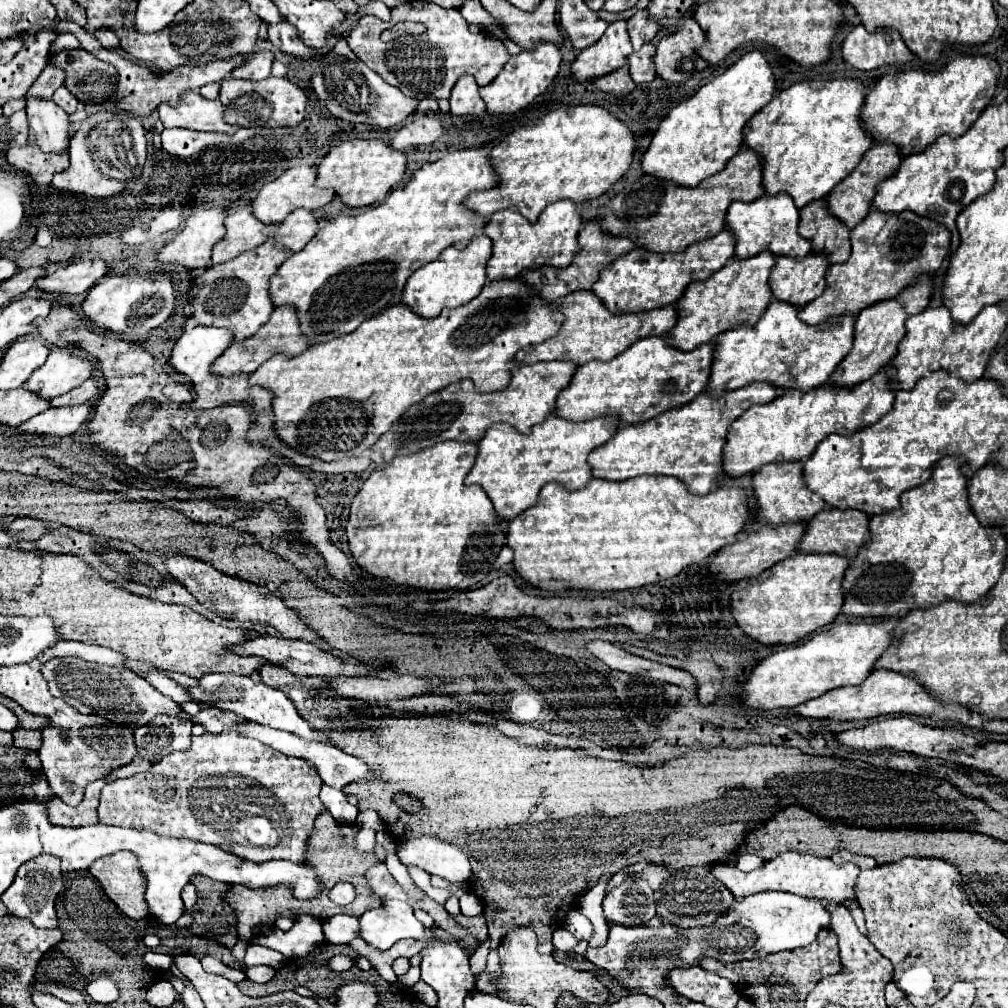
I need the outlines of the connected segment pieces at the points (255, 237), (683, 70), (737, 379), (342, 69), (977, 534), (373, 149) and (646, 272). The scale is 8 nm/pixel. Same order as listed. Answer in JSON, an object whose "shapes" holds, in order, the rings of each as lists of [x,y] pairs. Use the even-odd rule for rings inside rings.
{"shapes":[[[[244,205],[226,215],[224,227],[226,227],[224,239],[218,241],[212,249],[212,263],[234,259],[240,253],[262,245],[270,235],[274,235],[278,225],[258,223],[258,219],[254,219],[250,211],[250,205]]],[[[684,17],[684,25],[670,37],[664,37],[656,47],[656,71],[668,83],[684,83],[694,71],[704,69],[698,51],[704,45],[704,31],[694,17]]],[[[772,301],[756,325],[726,331],[714,339],[712,375],[704,391],[712,397],[720,397],[726,391],[746,387],[754,381],[800,391],[820,387],[848,355],[852,347],[854,321],[856,317],[832,317],[826,325],[822,323],[812,327],[798,319],[796,307],[784,301]]],[[[340,39],[324,57],[320,57],[320,71],[312,77],[312,87],[334,117],[352,123],[370,123],[380,129],[400,125],[418,107],[418,99],[406,97],[398,87],[388,85],[380,75],[368,69],[368,65],[348,47],[346,39]]],[[[944,457],[934,463],[934,471],[926,483],[902,493],[900,509],[870,517],[870,541],[862,545],[844,573],[842,615],[848,619],[896,619],[904,609],[930,609],[948,599],[972,605],[996,585],[1006,559],[1006,537],[998,527],[984,527],[978,523],[968,505],[966,481],[968,477],[962,473],[962,459]]],[[[350,139],[342,145],[330,149],[324,161],[318,165],[316,171],[316,187],[332,189],[340,195],[346,207],[368,207],[376,201],[382,203],[388,191],[400,183],[406,169],[406,155],[394,151],[390,145],[384,145],[378,139],[364,141],[364,139]]],[[[728,229],[720,231],[716,237],[704,239],[696,245],[690,245],[682,253],[648,253],[646,249],[632,249],[630,253],[618,257],[612,267],[606,267],[600,273],[600,279],[594,283],[592,293],[608,307],[612,313],[640,313],[666,305],[674,305],[686,287],[694,281],[704,281],[714,271],[722,269],[734,255],[734,237]]]]}

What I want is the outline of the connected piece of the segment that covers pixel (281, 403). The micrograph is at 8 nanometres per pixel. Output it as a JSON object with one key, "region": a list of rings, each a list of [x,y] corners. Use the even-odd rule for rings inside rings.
{"region":[[[502,279],[502,281],[492,281],[490,285],[486,285],[478,297],[474,297],[468,305],[458,307],[458,309],[446,309],[442,311],[440,317],[436,319],[424,319],[420,315],[414,315],[406,305],[392,305],[386,311],[380,311],[378,315],[374,315],[372,319],[366,319],[356,331],[352,331],[350,335],[344,335],[344,339],[334,339],[330,343],[320,343],[320,345],[310,345],[302,355],[296,357],[286,357],[286,355],[274,355],[272,359],[268,359],[264,365],[260,365],[252,375],[250,375],[250,385],[260,385],[268,391],[272,391],[272,409],[274,409],[274,419],[272,419],[272,427],[274,427],[274,435],[286,443],[288,447],[296,449],[302,455],[308,457],[316,457],[322,461],[336,461],[342,457],[358,457],[362,455],[368,447],[372,447],[376,443],[376,439],[380,435],[384,435],[390,425],[400,417],[400,413],[404,413],[410,405],[420,403],[426,395],[454,383],[454,381],[462,381],[462,379],[470,379],[476,383],[476,391],[478,393],[494,393],[494,391],[502,391],[508,387],[510,383],[510,375],[512,375],[512,367],[514,367],[514,355],[520,349],[526,349],[530,345],[542,343],[544,339],[550,339],[558,327],[560,327],[562,315],[558,313],[556,305],[548,305],[546,301],[542,301],[540,297],[536,297],[534,287],[526,287],[526,283],[518,283],[518,279]]]}

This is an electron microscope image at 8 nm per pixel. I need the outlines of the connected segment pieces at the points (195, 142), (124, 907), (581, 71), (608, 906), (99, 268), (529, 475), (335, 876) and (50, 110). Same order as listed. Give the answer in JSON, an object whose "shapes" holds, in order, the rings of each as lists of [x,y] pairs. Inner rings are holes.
{"shapes":[[[[164,129],[162,131],[162,149],[176,157],[192,157],[194,153],[214,147],[214,145],[230,145],[244,143],[254,137],[256,129],[238,129],[234,135],[218,135],[218,133],[202,133],[202,131],[184,131],[184,129]]],[[[130,851],[96,859],[90,865],[90,873],[100,881],[104,893],[126,917],[144,919],[148,915],[144,901],[146,879],[142,879],[142,871],[138,871],[138,863],[134,863],[134,855],[130,855]]],[[[626,21],[608,25],[602,39],[588,49],[582,49],[572,63],[572,77],[580,83],[604,77],[628,63],[632,43],[626,35]]],[[[630,875],[620,887],[604,897],[604,919],[610,925],[636,927],[656,917],[654,891],[644,879]]],[[[100,259],[78,261],[56,269],[52,275],[36,279],[36,287],[46,293],[78,295],[92,289],[106,275],[106,263]]],[[[550,415],[528,435],[516,433],[516,429],[510,429],[510,425],[506,423],[492,423],[486,429],[486,435],[478,441],[476,463],[466,475],[466,485],[482,485],[486,495],[494,503],[496,515],[500,519],[514,519],[536,503],[540,489],[550,481],[560,483],[568,491],[586,487],[592,479],[586,455],[612,439],[616,431],[618,419],[614,417],[598,417],[574,423]]],[[[322,813],[316,823],[314,823],[314,831],[312,831],[312,837],[308,841],[308,853],[306,853],[306,859],[304,863],[314,867],[316,869],[316,875],[324,887],[324,893],[328,893],[336,883],[340,881],[348,881],[356,887],[356,899],[352,905],[348,907],[340,907],[340,909],[334,909],[336,905],[328,905],[326,909],[326,915],[334,915],[336,911],[340,913],[348,913],[348,915],[354,915],[354,917],[360,917],[372,909],[372,907],[380,907],[380,898],[373,892],[369,884],[366,883],[366,869],[374,865],[378,865],[378,859],[374,853],[366,853],[366,855],[360,855],[356,849],[354,849],[354,837],[356,837],[356,831],[358,827],[356,825],[344,825],[344,823],[338,823],[334,821],[334,817],[330,813]]],[[[26,99],[26,113],[28,113],[28,141],[38,145],[40,151],[46,153],[66,153],[68,151],[68,143],[70,143],[70,119],[68,115],[58,109],[58,105],[54,101],[42,101],[42,99]]]]}

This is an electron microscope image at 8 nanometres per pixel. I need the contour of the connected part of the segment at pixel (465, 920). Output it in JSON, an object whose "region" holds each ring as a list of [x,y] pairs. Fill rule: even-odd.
{"region":[[[452,915],[456,923],[462,923],[472,937],[476,937],[478,945],[482,945],[488,939],[488,929],[486,929],[486,917],[476,915],[476,917],[464,917],[464,915]]]}

